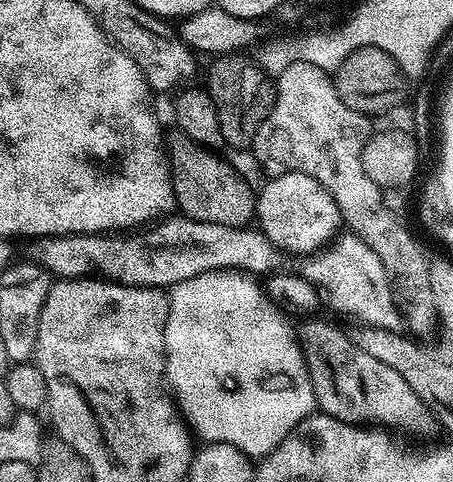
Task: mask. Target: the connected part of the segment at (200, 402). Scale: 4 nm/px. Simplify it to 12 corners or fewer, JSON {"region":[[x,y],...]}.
{"region":[[256,277],[168,291],[165,373],[198,439],[270,454],[314,413]]}

